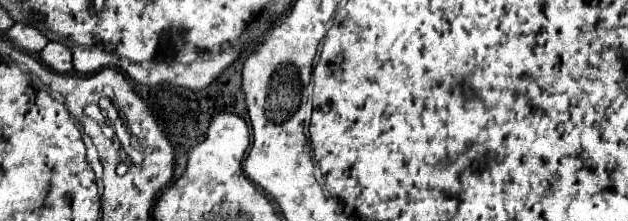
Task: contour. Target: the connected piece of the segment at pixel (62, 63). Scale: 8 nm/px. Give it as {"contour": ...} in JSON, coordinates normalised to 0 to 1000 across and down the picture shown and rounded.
{"contour":[[[78,190],[68,235],[62,244],[65,271],[88,326],[97,326],[97,335],[110,335],[116,326],[116,262],[113,262],[113,226],[94,190]]]}

